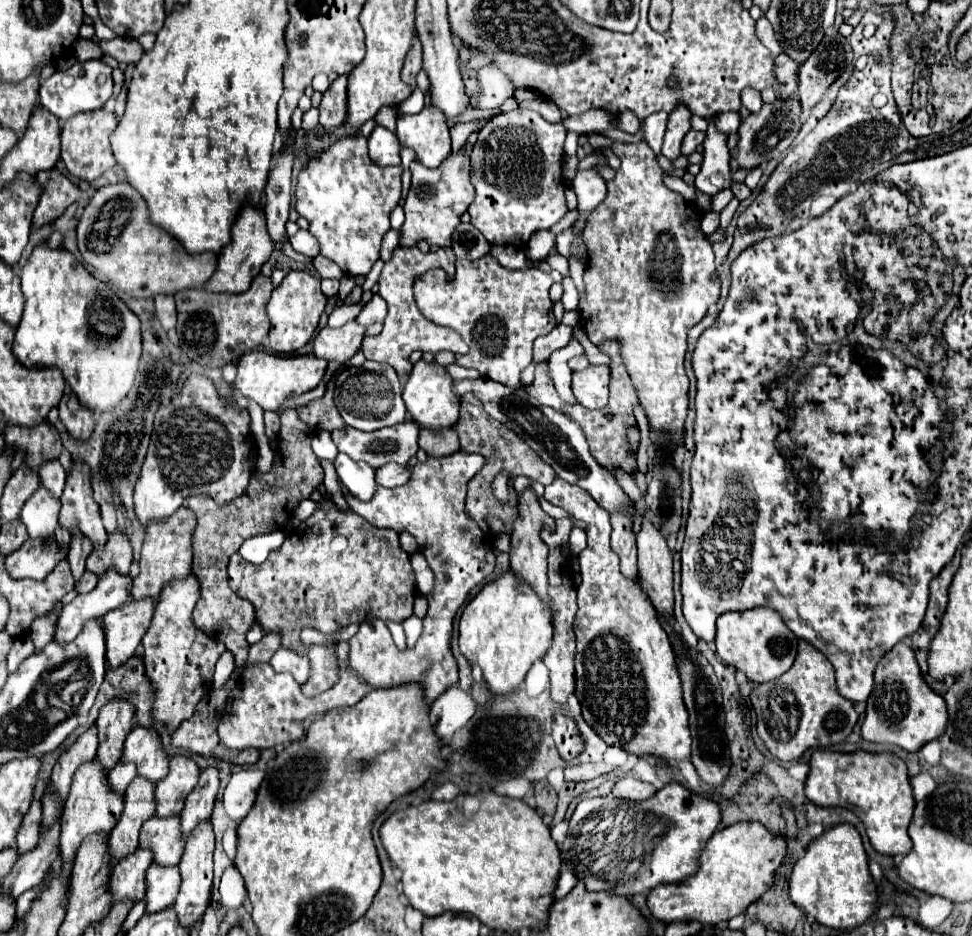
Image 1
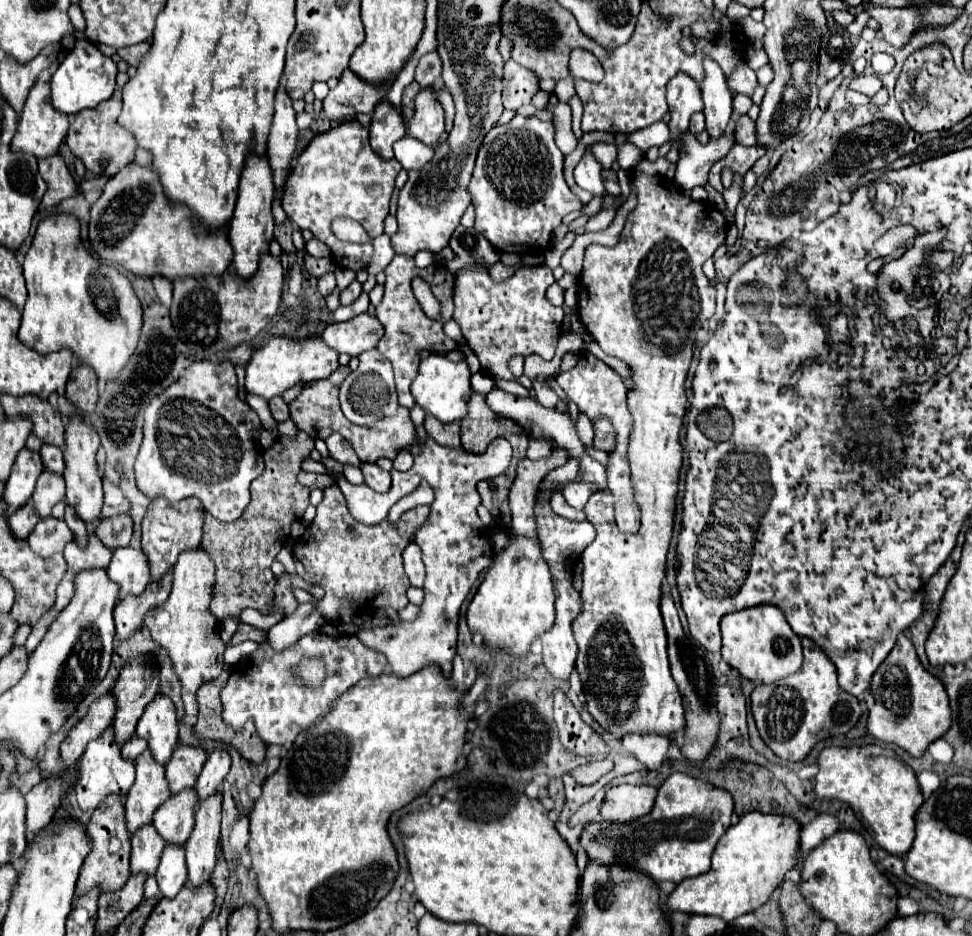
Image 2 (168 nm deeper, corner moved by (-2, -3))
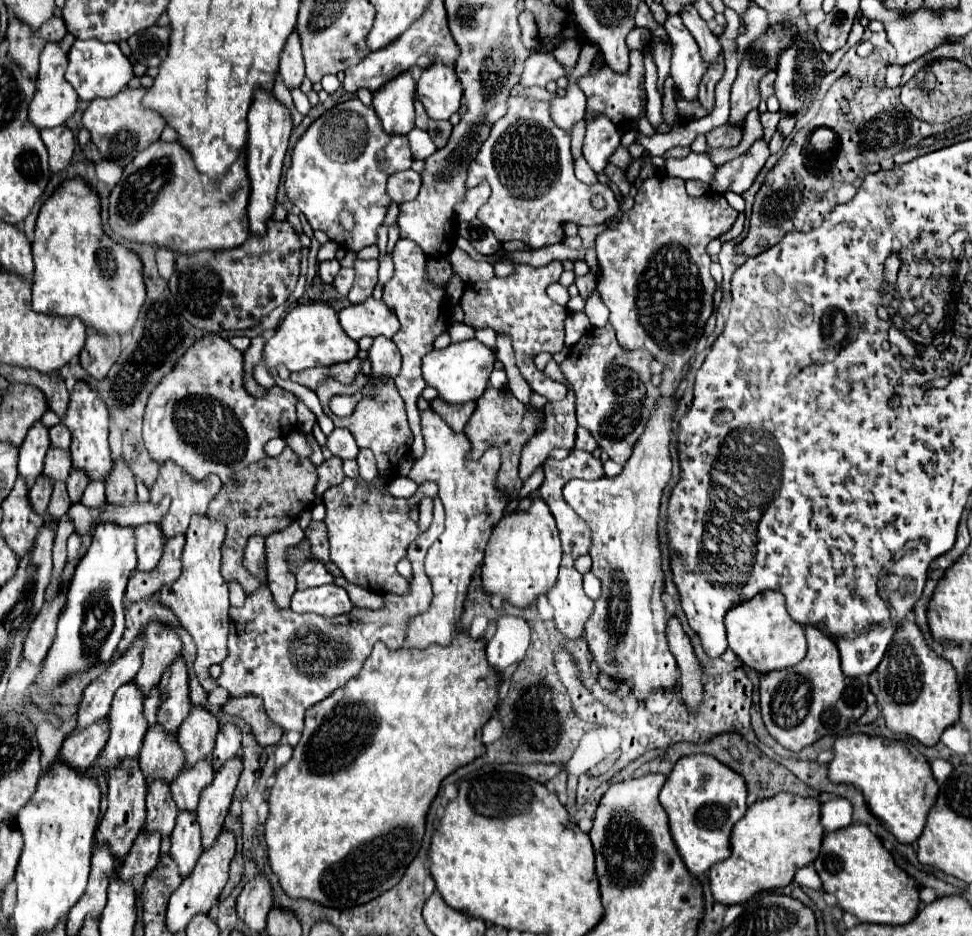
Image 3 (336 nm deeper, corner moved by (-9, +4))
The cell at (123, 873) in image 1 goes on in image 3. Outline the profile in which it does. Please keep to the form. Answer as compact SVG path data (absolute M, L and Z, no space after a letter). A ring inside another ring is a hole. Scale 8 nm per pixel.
M156 782L156 786L148 790L148 796L146 796L148 812L146 812L146 824L144 824L146 832L158 832L160 836L172 834L178 810L168 790L170 786L164 786L164 782Z

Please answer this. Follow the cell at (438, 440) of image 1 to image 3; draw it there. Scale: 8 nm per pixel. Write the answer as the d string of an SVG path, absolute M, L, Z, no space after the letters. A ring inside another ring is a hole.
M436 398L436 400L430 402L430 406L432 406L432 410L434 410L436 414L442 416L442 420L444 420L454 432L464 432L464 426L466 426L466 422L470 420L476 404L474 404L474 402L468 402L468 404L464 404L464 406L448 406L448 402L440 402L440 398Z

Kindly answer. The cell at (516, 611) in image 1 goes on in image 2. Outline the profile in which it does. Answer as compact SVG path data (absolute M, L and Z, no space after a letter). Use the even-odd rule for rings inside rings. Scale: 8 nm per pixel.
M511 537L509 545L495 553L491 569L485 573L469 609L467 623L481 631L491 647L507 647L513 655L525 655L531 641L545 633L555 619L553 585L547 561L541 555L541 543L525 537Z

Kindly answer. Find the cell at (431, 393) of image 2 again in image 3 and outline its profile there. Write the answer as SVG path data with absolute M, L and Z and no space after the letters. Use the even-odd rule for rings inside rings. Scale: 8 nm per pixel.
M464 340L446 346L444 350L432 350L422 358L422 376L428 386L438 390L438 396L448 404L476 402L488 386L488 376L494 368L494 352L478 340Z

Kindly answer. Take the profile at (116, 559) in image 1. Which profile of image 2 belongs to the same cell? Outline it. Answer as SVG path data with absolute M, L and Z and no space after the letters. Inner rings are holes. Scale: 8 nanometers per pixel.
M127 513L105 517L99 523L95 533L103 541L103 545L109 547L111 551L117 547L125 547L125 545L129 545L129 539L133 533L133 519Z

